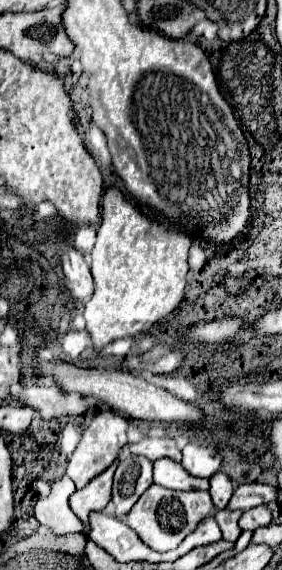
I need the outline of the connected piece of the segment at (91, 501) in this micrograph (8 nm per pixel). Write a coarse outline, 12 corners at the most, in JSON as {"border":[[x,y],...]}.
{"border":[[116,460],[98,478],[70,496],[70,508],[84,522],[104,510],[112,496]]}

